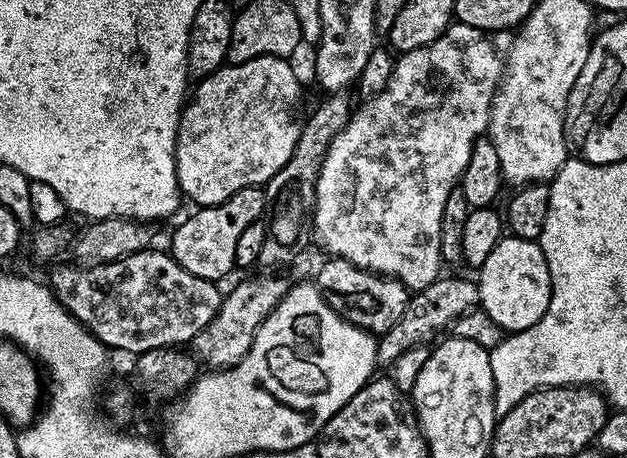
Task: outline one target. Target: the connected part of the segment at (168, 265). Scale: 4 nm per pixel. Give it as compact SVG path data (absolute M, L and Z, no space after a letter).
M149 247L141 251L141 253L135 253L134 255L123 257L117 261L107 261L105 265L94 265L91 267L81 267L75 263L59 265L60 264L57 264L55 266L57 269L53 271L52 282L50 282L50 288L52 292L55 293L56 300L62 303L62 307L77 323L83 325L89 333L93 333L102 344L112 351L121 349L124 353L139 355L151 349L167 349L169 347L183 346L185 343L190 343L194 339L194 335L198 335L198 331L202 331L202 327L206 327L206 323L210 323L210 319L220 310L222 293L221 290L216 290L219 289L217 282L207 281L198 275L190 275L190 271L186 271L186 267L182 267L172 258L171 252L164 251L164 253L159 253L156 247Z

